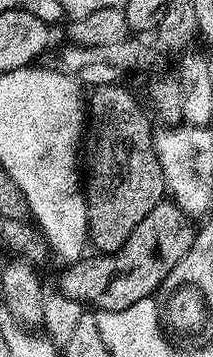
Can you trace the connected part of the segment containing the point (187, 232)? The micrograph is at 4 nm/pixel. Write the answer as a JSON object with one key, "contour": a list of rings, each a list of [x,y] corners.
{"contour":[[[163,201],[132,229],[132,237],[115,255],[95,254],[95,259],[83,257],[69,264],[62,275],[60,289],[68,297],[80,304],[89,305],[98,311],[116,311],[126,309],[136,302],[151,297],[161,287],[164,277],[176,269],[176,261],[192,249],[196,230],[195,220],[186,215],[172,201]]]}

